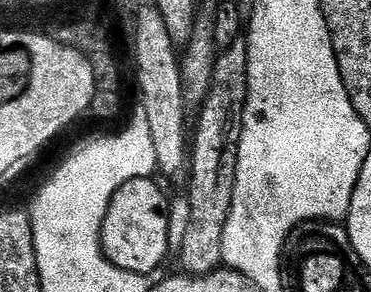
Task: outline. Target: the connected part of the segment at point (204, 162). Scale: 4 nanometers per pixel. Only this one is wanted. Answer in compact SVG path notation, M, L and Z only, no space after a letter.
M245 42L233 43L231 47L223 47L217 52L212 69L212 81L206 98L200 104L202 112L198 115L198 132L192 135L192 150L188 164L188 180L190 179L190 216L188 229L184 233L184 241L177 244L176 255L182 262L181 270L188 275L211 275L223 266L224 260L224 225L228 225L228 217L232 209L232 197L236 189L236 165L238 150L242 136L242 118L250 92L250 48Z

